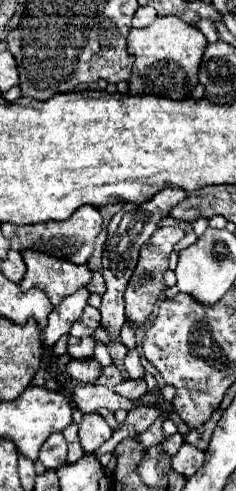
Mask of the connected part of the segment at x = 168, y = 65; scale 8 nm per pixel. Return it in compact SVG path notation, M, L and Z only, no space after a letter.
M158 16L150 26L146 28L132 28L128 36L128 50L134 54L134 68L130 76L130 94L142 94L144 92L144 78L146 78L146 94L164 96L170 100L186 100L192 96L192 90L198 84L198 68L202 62L202 52L206 50L206 36L196 28L186 24L184 20L178 20L178 16Z

